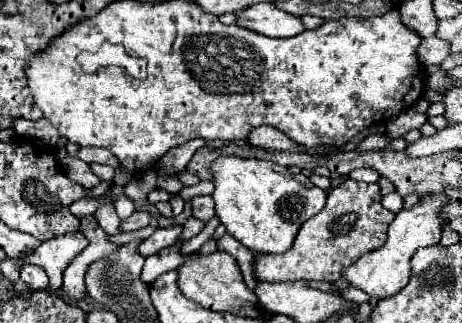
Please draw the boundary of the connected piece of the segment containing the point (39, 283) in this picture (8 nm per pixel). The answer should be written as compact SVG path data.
M24 264L22 270L20 270L20 278L22 278L22 282L28 284L28 288L30 288L32 292L44 290L46 284L48 284L46 272L44 272L40 266L34 266L34 264Z

